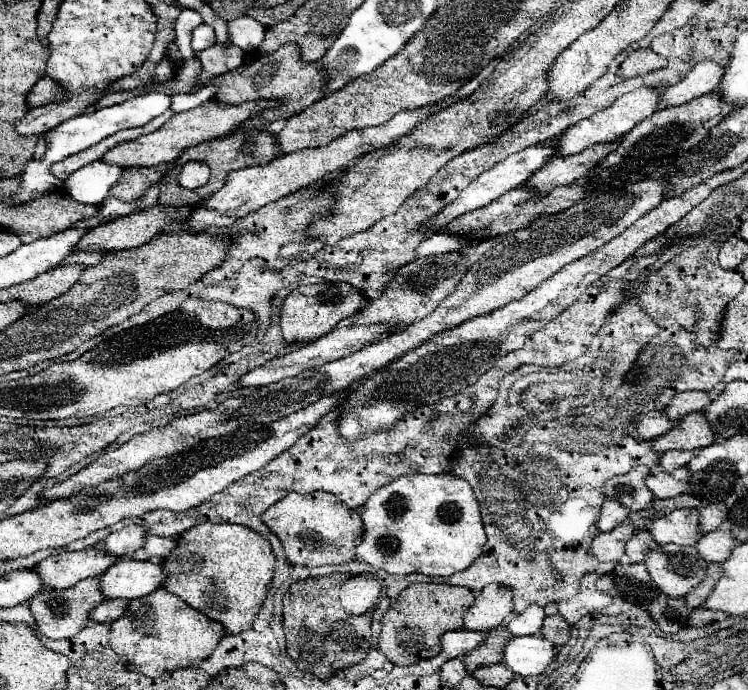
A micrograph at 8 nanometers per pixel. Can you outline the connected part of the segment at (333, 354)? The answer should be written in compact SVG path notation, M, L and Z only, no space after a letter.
M372 325L372 327L338 327L334 331L330 331L328 335L324 335L322 339L314 341L314 343L308 343L308 345L300 345L296 347L294 351L282 355L282 357L276 357L276 359L270 359L266 361L262 367L256 367L244 375L240 375L236 379L236 385L240 389L250 389L250 387L262 387L262 385L270 385L270 383L278 383L286 377L296 377L298 373L306 371L306 369L312 369L312 367L320 367L328 361L336 361L336 359L342 359L350 353L356 353L358 349L370 345L370 343L376 343L384 337L384 331L386 327L384 325Z

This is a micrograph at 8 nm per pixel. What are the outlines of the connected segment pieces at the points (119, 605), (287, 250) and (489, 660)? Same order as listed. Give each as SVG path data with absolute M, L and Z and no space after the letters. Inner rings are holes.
M104 599L98 607L94 607L90 611L90 619L96 623L112 623L124 613L126 605L128 605L128 601L124 601L124 599Z
M296 241L296 243L286 243L286 245L280 249L280 255L282 255L282 257L294 257L294 255L298 255L298 253L302 253L302 251L306 251L304 241Z
M500 625L492 631L488 631L488 637L478 645L478 649L474 649L472 653L468 653L464 657L466 671L472 673L478 667L500 663L502 661L502 649L506 647L508 641L510 641L510 633L506 631L506 627Z

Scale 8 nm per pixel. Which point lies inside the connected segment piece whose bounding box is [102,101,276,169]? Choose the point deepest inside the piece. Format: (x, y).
(209, 121)

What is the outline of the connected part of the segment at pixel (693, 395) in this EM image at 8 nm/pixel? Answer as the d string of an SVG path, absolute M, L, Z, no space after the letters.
M682 391L682 393L674 395L674 405L668 405L664 413L670 421L680 421L688 413L706 409L710 401L712 401L712 397L704 391Z

